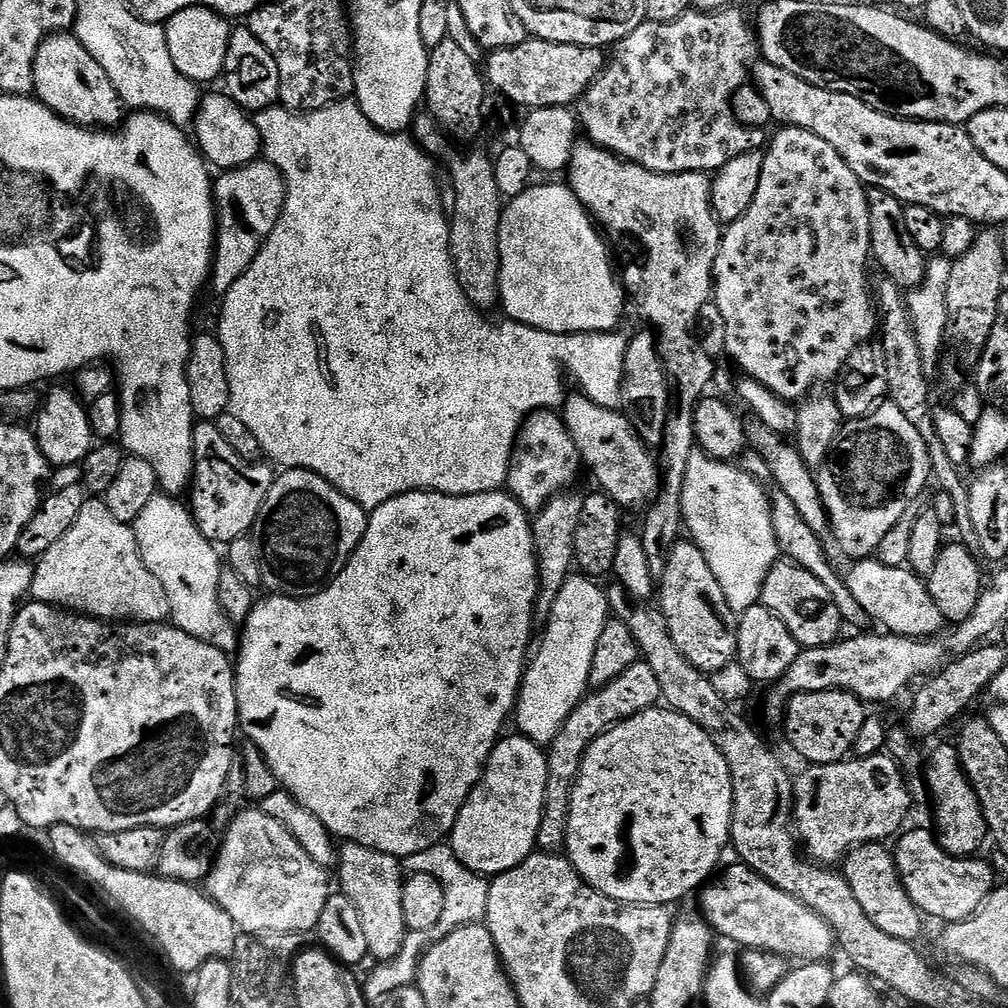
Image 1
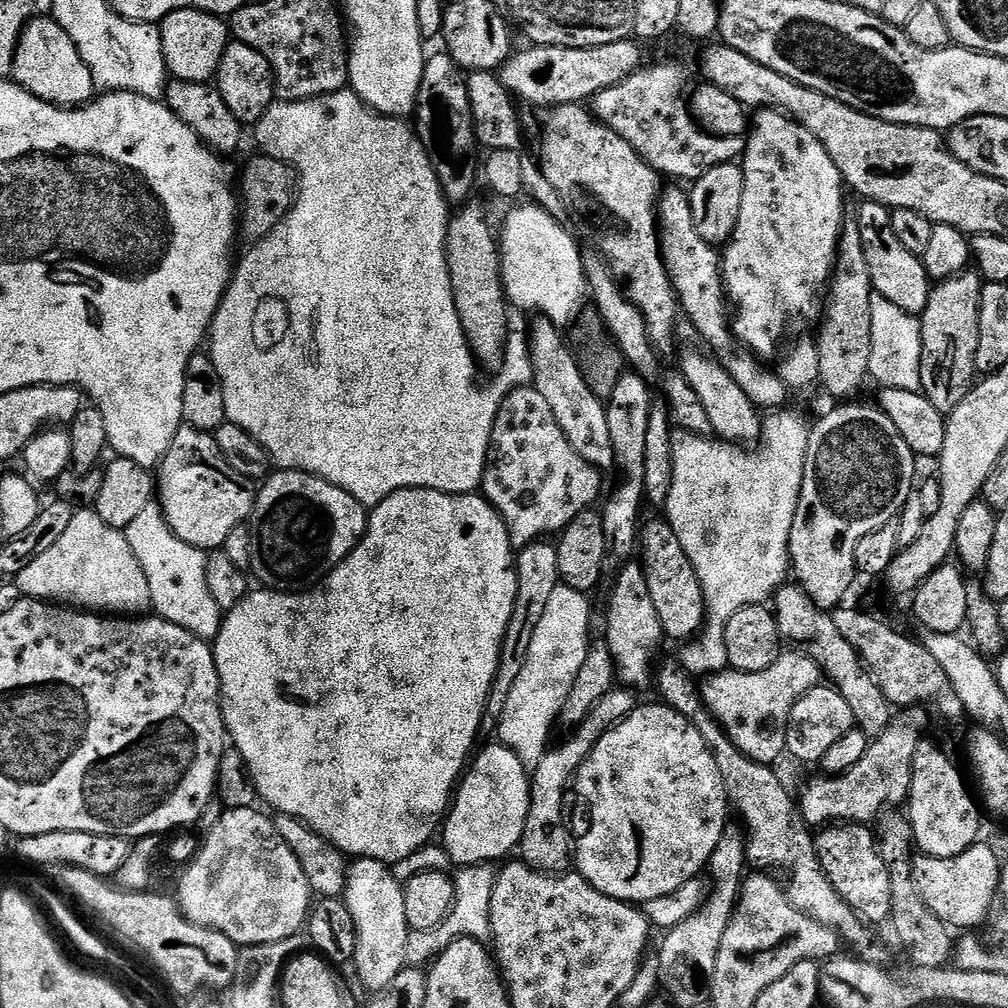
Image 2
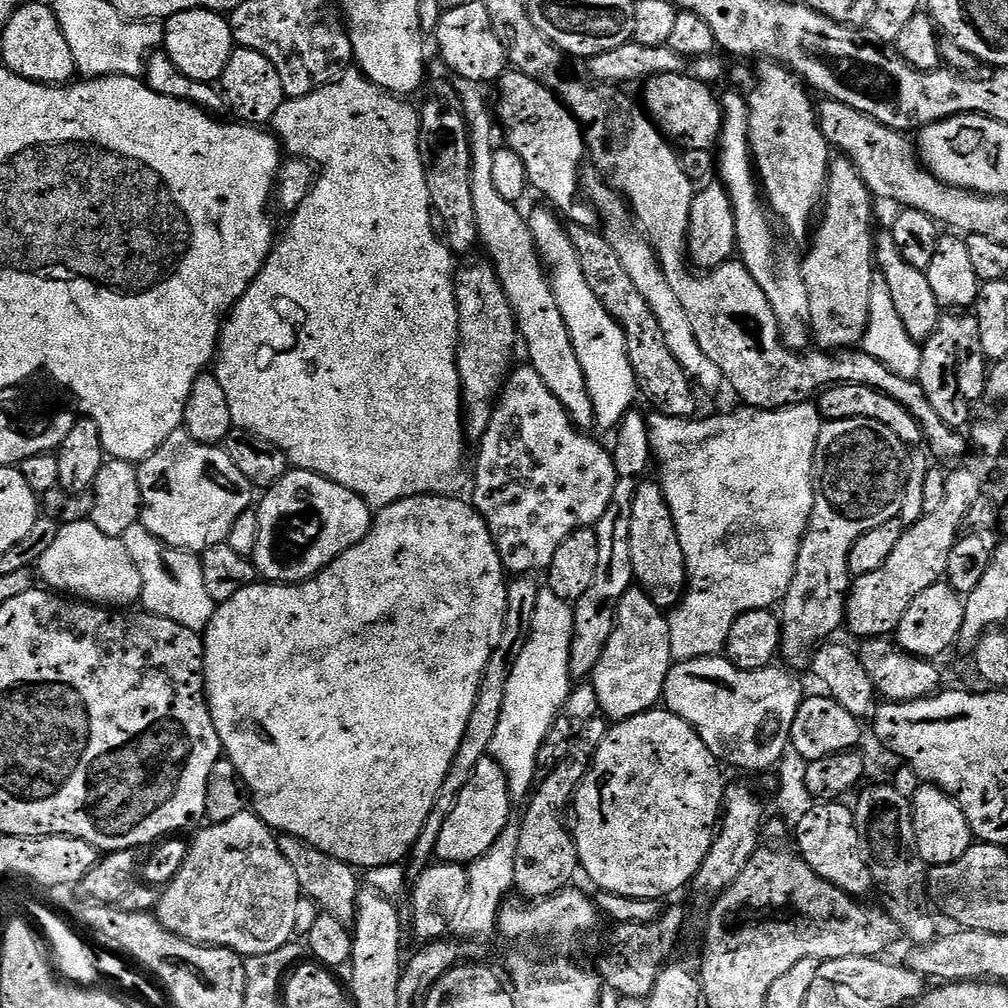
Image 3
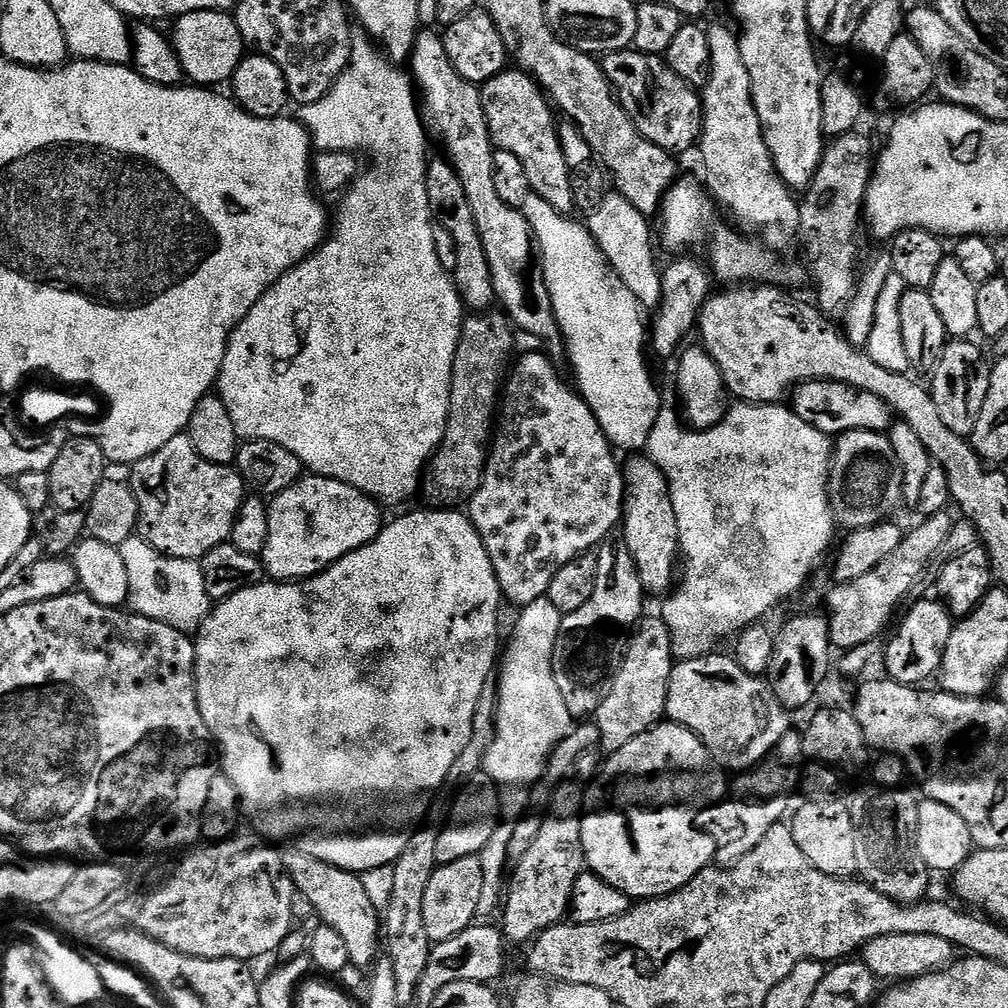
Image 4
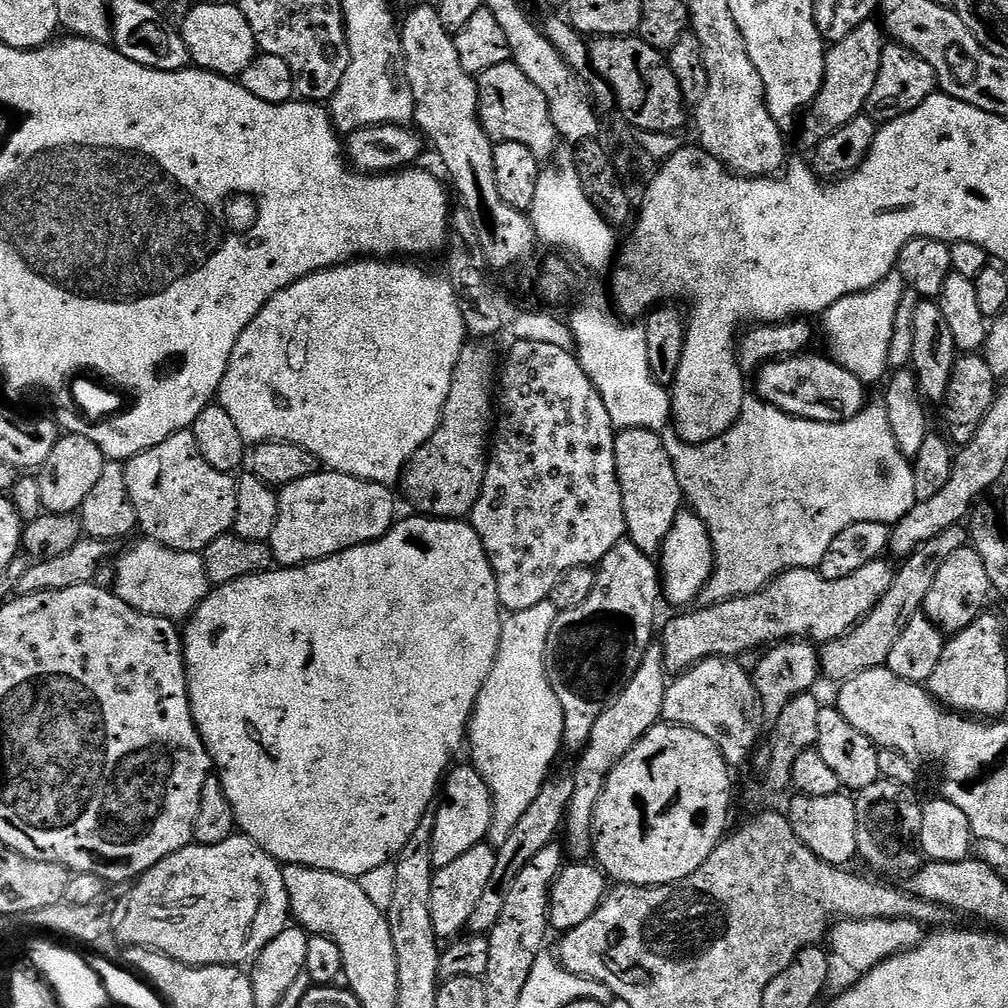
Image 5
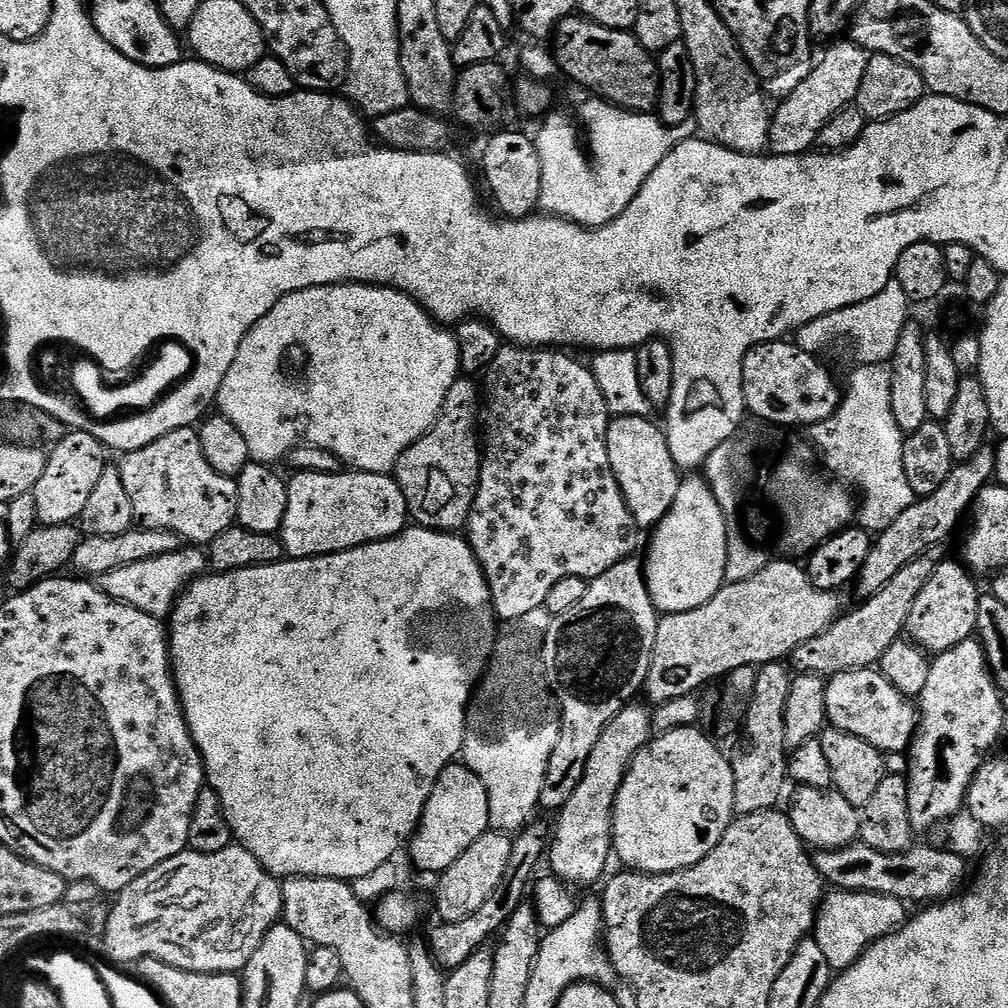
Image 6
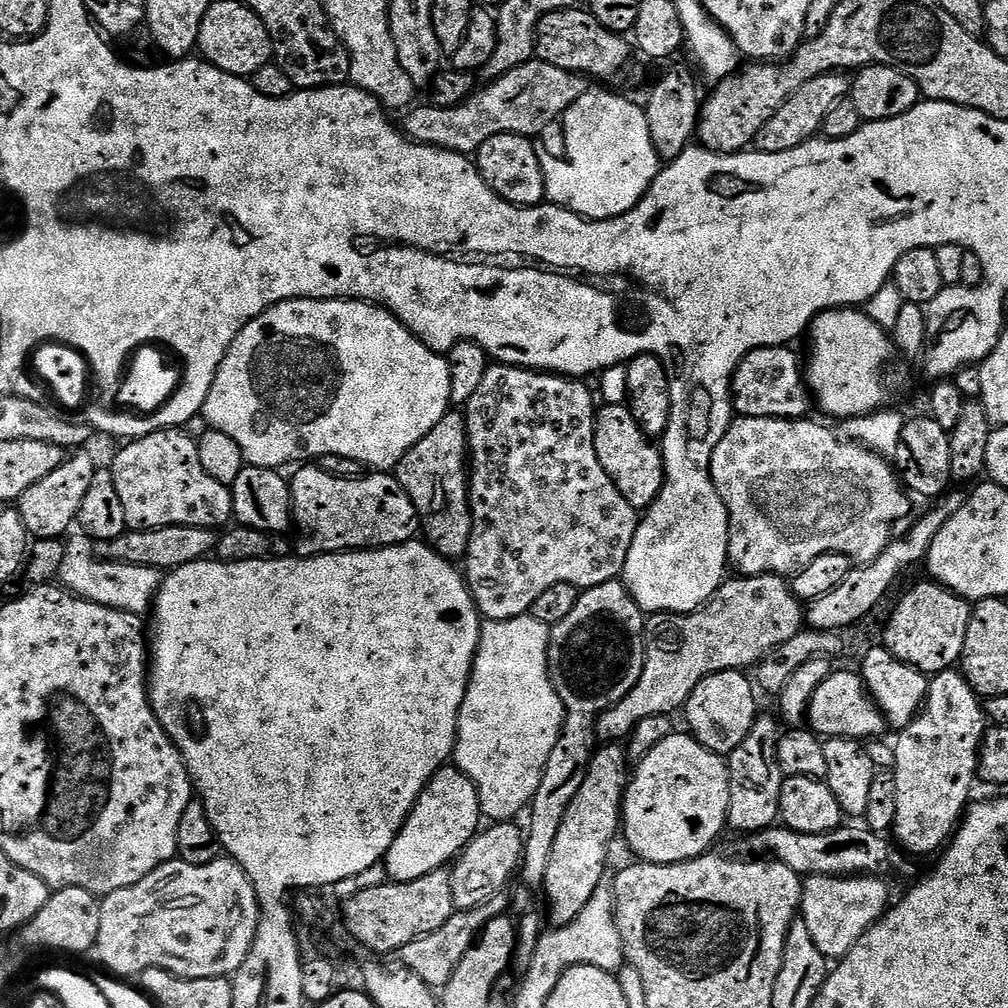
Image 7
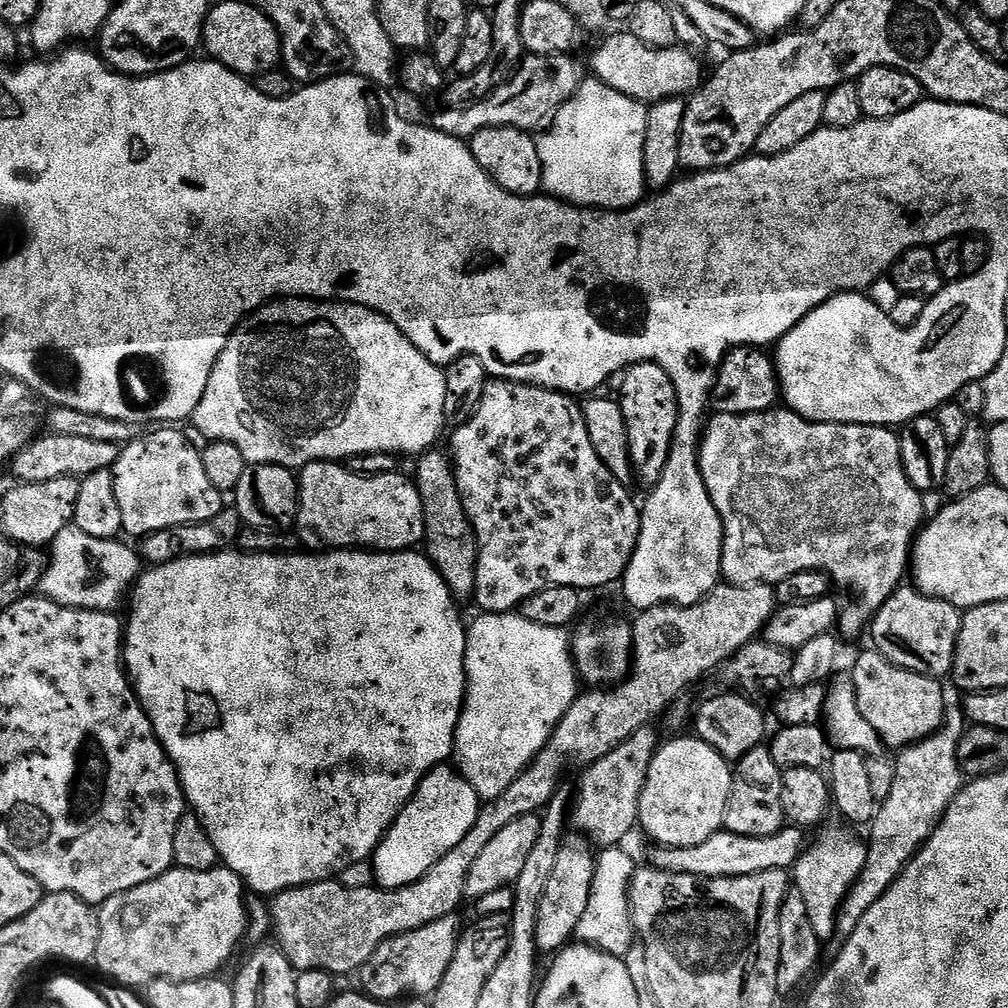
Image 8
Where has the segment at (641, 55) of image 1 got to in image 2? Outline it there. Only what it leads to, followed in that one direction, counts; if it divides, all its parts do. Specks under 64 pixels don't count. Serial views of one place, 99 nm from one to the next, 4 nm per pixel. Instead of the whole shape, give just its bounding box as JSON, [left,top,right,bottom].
[590,64,746,182]

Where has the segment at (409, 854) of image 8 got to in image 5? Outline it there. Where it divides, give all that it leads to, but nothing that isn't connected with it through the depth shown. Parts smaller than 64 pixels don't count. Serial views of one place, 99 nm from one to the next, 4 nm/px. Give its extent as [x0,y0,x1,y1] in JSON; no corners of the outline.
[432,763,492,869]

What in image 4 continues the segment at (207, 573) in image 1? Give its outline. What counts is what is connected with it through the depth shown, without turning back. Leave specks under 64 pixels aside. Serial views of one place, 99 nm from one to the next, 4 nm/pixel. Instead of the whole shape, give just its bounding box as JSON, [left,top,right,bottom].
[119,534,213,633]

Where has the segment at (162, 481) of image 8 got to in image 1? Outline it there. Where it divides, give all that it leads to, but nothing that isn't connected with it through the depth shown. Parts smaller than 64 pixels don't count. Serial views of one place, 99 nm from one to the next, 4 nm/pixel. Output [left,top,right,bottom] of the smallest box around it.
[190,454,264,545]

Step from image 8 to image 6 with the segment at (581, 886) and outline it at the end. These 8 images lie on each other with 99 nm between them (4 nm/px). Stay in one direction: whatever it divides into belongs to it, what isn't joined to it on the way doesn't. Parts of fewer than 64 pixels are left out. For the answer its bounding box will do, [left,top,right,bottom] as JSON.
[546,702,652,886]

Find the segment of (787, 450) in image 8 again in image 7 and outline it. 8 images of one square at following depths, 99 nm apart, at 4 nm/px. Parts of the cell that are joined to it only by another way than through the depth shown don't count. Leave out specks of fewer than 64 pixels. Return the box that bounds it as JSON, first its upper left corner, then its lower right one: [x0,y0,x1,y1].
[712,416,912,578]

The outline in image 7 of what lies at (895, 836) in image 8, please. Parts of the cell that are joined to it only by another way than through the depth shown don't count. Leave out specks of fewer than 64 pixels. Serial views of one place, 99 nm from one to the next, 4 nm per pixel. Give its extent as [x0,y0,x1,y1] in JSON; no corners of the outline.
[891,671,990,857]

